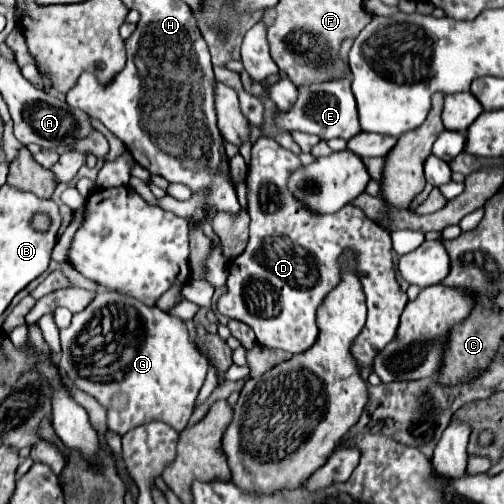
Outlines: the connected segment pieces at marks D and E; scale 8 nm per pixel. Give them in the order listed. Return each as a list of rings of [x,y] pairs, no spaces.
[[[258,138],[254,144],[252,144],[252,162],[250,162],[250,172],[248,172],[248,214],[250,214],[250,240],[248,240],[248,246],[246,250],[236,256],[234,260],[230,260],[228,264],[228,280],[226,280],[226,292],[218,298],[216,302],[216,308],[222,316],[230,318],[230,320],[238,320],[238,322],[244,322],[246,326],[250,326],[256,334],[256,340],[258,344],[266,346],[266,348],[272,348],[272,350],[286,350],[290,354],[300,354],[300,352],[306,352],[318,338],[318,324],[316,324],[316,310],[318,306],[324,302],[324,298],[328,296],[328,292],[340,282],[340,256],[350,250],[354,254],[354,262],[356,262],[356,276],[362,278],[362,290],[364,290],[364,296],[366,296],[366,304],[368,304],[368,320],[366,320],[366,328],[360,332],[360,336],[356,336],[354,344],[352,344],[352,358],[356,360],[358,368],[364,370],[364,368],[372,368],[372,362],[376,358],[376,354],[396,338],[396,330],[398,330],[398,322],[400,322],[400,314],[408,302],[406,298],[406,292],[400,288],[398,280],[396,280],[396,270],[394,270],[394,262],[392,262],[392,240],[390,240],[390,232],[386,228],[382,228],[380,224],[376,224],[374,220],[370,220],[360,208],[352,206],[352,204],[346,204],[344,208],[340,208],[340,212],[334,212],[334,214],[316,214],[312,212],[310,208],[306,208],[300,200],[296,200],[288,188],[286,188],[286,182],[290,178],[290,174],[294,170],[298,170],[302,164],[300,164],[300,158],[288,150],[284,150],[280,144],[276,144],[272,138]]]
[[[348,76],[344,80],[330,80],[330,82],[300,86],[298,102],[294,104],[294,108],[290,112],[280,112],[276,116],[276,122],[286,132],[300,130],[306,134],[316,134],[322,140],[330,140],[330,138],[350,140],[352,136],[362,132],[360,122],[358,122],[358,112],[356,112],[356,100],[350,90]]]

